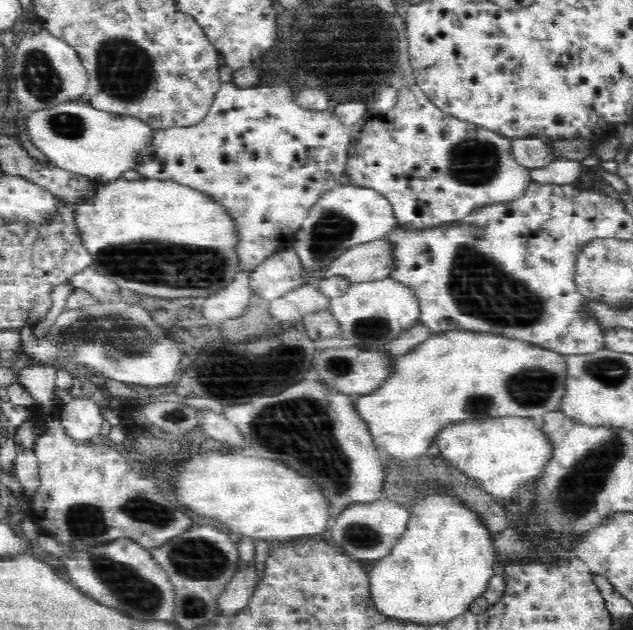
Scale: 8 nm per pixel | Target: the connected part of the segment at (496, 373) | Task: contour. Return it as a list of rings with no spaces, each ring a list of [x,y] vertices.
[[[461,329],[432,334],[403,356],[396,356],[396,373],[376,392],[356,398],[358,412],[371,427],[380,453],[396,456],[404,464],[415,464],[445,425],[487,416],[524,416],[541,420],[546,413],[560,411],[568,379],[567,355],[548,346],[496,333]]]

